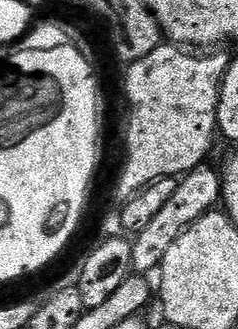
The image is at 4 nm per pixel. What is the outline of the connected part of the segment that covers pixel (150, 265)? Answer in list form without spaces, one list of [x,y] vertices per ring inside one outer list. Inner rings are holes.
[[[203,166],[194,168],[178,180],[176,194],[164,205],[156,218],[152,218],[149,226],[144,226],[132,240],[132,262],[131,269],[138,274],[157,273],[164,262],[164,254],[168,254],[168,249],[204,215],[205,212],[215,211],[219,207],[222,198],[222,173],[216,167]]]

